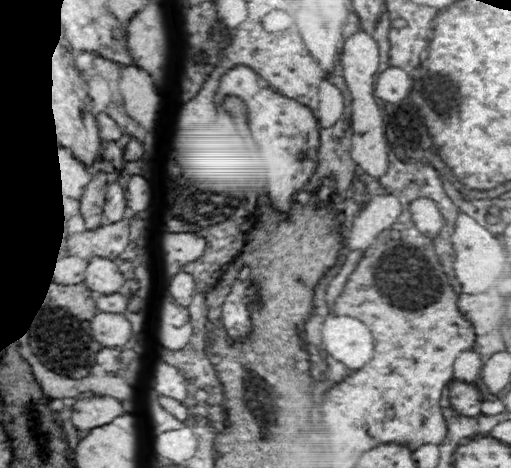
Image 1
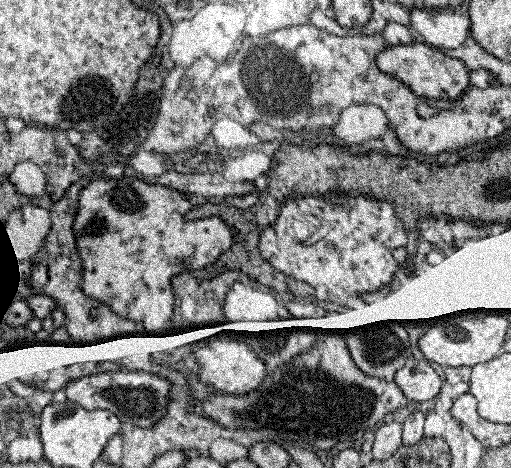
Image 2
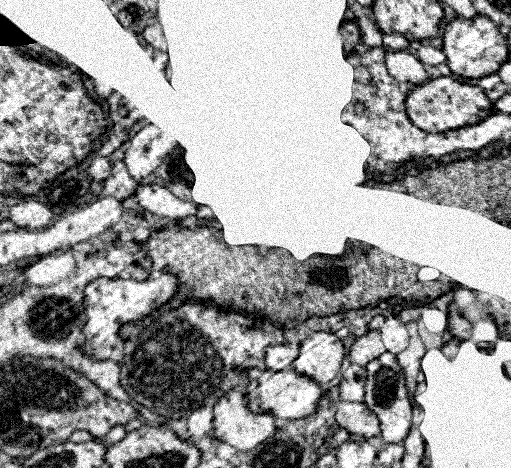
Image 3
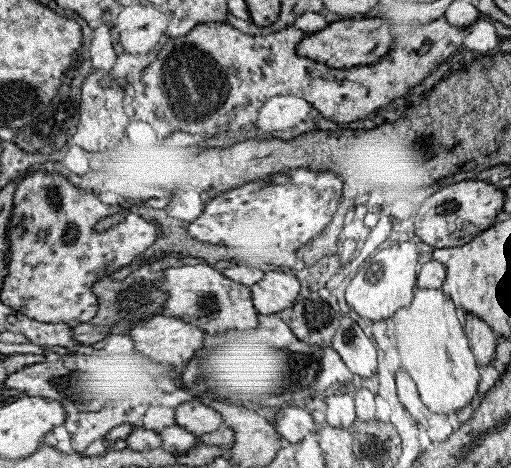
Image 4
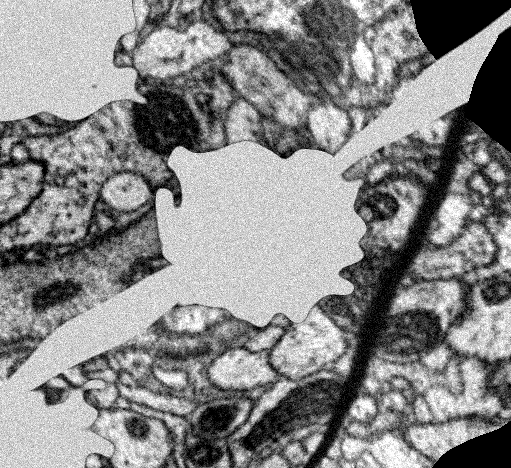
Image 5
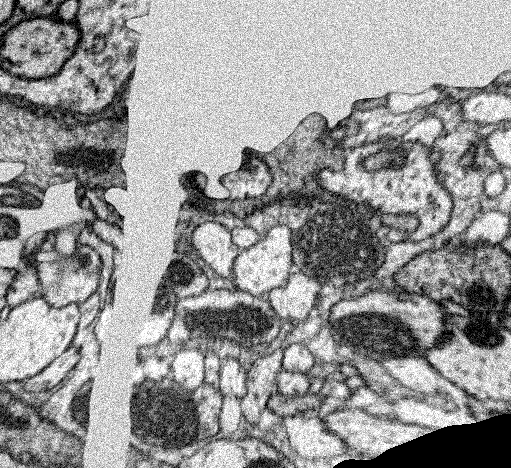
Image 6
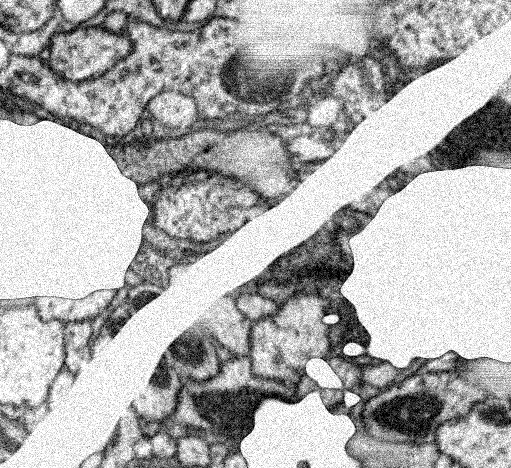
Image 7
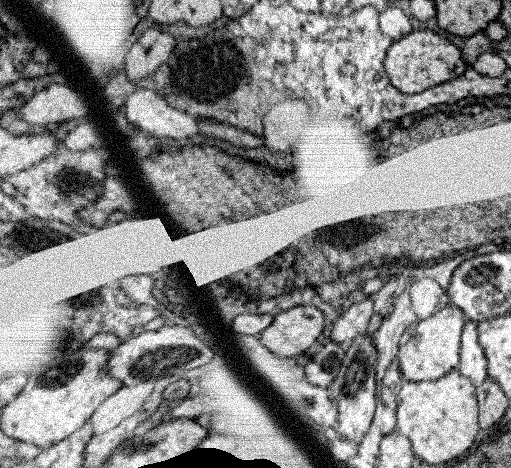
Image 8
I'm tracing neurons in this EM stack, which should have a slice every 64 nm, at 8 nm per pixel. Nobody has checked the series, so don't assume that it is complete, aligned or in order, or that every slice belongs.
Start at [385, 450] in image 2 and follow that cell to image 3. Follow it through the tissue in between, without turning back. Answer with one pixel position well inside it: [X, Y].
[356, 458]

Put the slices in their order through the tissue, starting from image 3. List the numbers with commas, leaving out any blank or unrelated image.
3, 8, 1, 6, 5, 7, 4, 2

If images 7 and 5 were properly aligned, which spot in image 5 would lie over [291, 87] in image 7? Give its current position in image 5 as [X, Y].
[191, 120]

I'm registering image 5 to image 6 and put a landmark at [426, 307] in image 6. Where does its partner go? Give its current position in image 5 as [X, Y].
[433, 293]

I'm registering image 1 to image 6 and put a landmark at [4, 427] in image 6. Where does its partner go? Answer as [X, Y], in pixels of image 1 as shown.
[29, 432]

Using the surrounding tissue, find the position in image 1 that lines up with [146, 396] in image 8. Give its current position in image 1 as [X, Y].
[134, 125]

